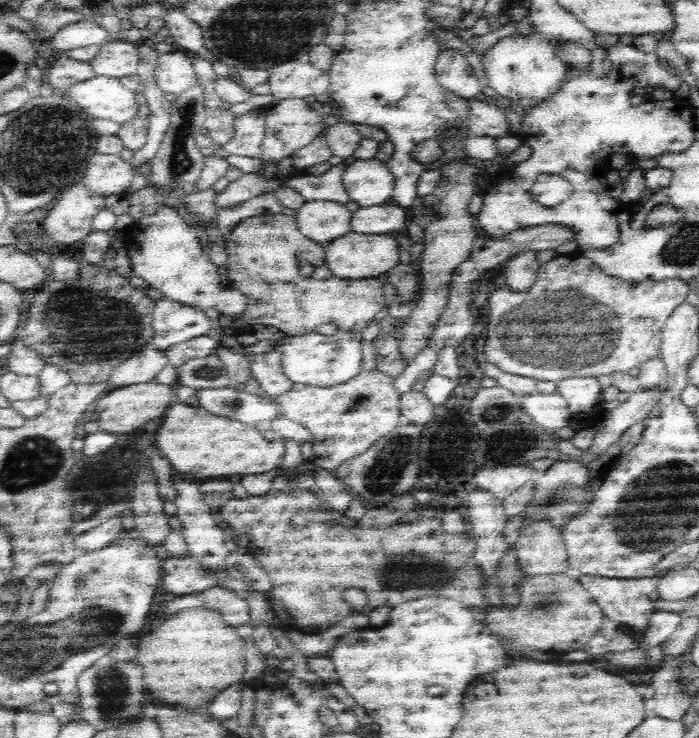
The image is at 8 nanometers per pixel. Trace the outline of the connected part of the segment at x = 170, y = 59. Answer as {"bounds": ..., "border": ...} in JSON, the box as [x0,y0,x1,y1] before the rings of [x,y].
{"bounds":[154,51,197,94],"border":[[[185,51],[162,53],[157,60],[154,78],[163,94],[180,94],[197,79]]]}

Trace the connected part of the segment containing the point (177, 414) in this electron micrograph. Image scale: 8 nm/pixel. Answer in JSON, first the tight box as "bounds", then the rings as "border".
{"bounds":[156,402,286,478],"border":[[[185,402],[174,403],[166,412],[166,419],[157,432],[156,448],[174,466],[176,473],[194,478],[229,478],[232,474],[262,474],[279,469],[286,454],[282,438],[261,433],[255,425],[218,416]]]}

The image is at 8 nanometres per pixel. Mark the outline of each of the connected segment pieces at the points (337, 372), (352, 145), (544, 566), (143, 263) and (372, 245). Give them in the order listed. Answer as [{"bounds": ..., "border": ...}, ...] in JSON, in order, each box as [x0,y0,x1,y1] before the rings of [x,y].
[{"bounds":[276,331,362,388],"border":[[[338,331],[326,336],[310,332],[302,336],[284,336],[276,349],[281,351],[284,374],[293,384],[332,388],[356,378],[361,372],[362,333]]]},{"bounds":[326,121,363,162],"border":[[[343,121],[332,126],[330,130],[326,130],[326,143],[333,156],[343,158],[347,162],[352,161],[363,137],[355,125]]]},{"bounds":[518,520,569,576],"border":[[[540,520],[530,528],[522,528],[518,543],[518,564],[523,576],[556,576],[569,569],[567,552],[563,546],[561,531],[552,528],[547,520]]]},{"bounds":[119,207,247,318],"border":[[[179,207],[161,208],[149,217],[134,220],[134,224],[119,233],[127,250],[132,274],[144,278],[155,296],[203,311],[215,308],[232,318],[246,310],[247,300],[242,292],[223,290],[218,264],[210,259],[201,232],[191,227]]]},{"bounds":[326,232,400,280],"border":[[[350,232],[333,240],[326,248],[326,264],[332,274],[341,279],[362,280],[378,278],[400,264],[400,247],[396,237],[392,235],[368,235]]]}]

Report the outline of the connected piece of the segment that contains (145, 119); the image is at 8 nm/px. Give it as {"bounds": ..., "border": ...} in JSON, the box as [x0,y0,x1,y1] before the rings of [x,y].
{"bounds":[117,89,150,152],"border":[[[142,89],[135,93],[135,99],[138,103],[138,112],[136,116],[134,116],[132,120],[120,125],[117,132],[125,148],[133,152],[141,150],[146,144],[150,116],[148,101],[145,99]]]}

